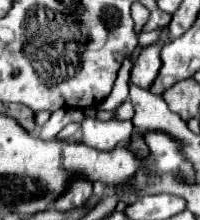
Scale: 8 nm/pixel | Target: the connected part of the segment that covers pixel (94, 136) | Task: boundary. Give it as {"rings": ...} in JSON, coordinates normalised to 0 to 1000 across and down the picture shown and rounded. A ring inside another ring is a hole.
{"rings":[[[415,500],[425,536],[405,555],[415,645],[485,682],[565,682],[585,655],[635,655],[665,600],[655,545],[545,545],[515,555],[485,536],[485,500]]]}

